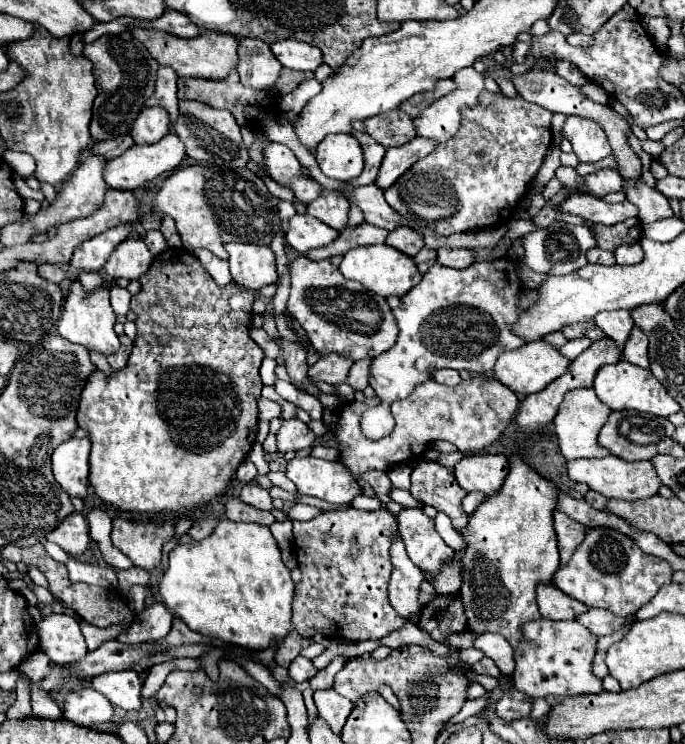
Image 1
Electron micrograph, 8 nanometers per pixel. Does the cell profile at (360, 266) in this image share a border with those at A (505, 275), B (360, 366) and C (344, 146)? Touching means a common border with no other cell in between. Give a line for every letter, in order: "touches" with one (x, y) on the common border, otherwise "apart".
A: touches (413, 287)
B: apart
C: apart

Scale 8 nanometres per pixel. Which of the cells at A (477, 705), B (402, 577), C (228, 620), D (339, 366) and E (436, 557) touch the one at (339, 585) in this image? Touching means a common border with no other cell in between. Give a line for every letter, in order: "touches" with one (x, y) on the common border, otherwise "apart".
A: apart
B: touches (390, 578)
C: touches (291, 607)
D: apart
E: touches (397, 522)

